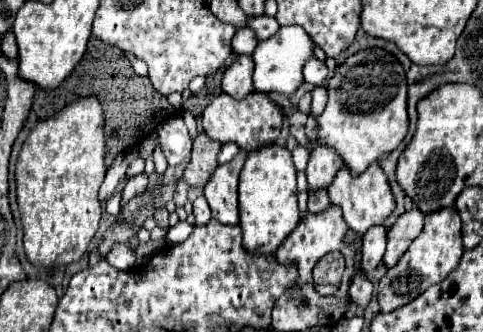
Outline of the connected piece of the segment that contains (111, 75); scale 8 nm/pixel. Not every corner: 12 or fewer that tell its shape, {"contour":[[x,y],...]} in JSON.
{"contour":[[90,38],[62,88],[36,92],[38,120],[78,98],[104,110],[106,166],[184,110],[222,94],[224,70],[178,108],[118,46]]}

